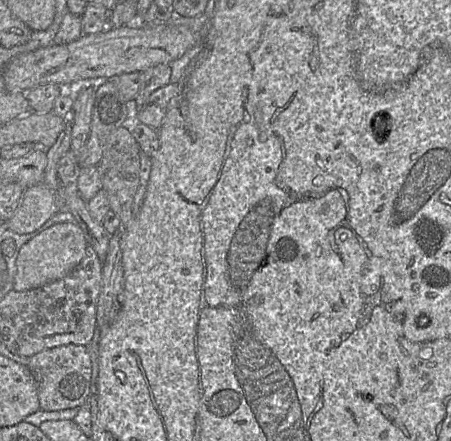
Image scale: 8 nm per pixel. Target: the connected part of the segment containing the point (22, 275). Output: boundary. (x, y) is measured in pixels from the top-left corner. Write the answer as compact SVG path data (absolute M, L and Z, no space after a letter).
M75 221L58 223L43 230L18 252L14 290L39 288L67 276L84 258L87 245L85 235Z

